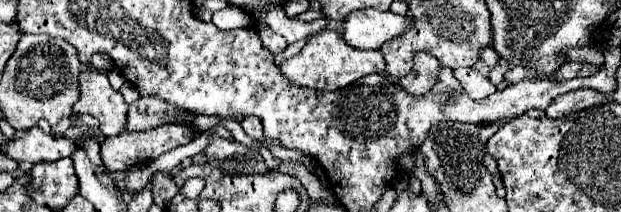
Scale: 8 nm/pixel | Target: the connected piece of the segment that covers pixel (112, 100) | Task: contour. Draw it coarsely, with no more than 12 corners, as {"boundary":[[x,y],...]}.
{"boundary":[[102,72],[80,74],[76,114],[98,118],[104,136],[126,126],[128,104]]}

